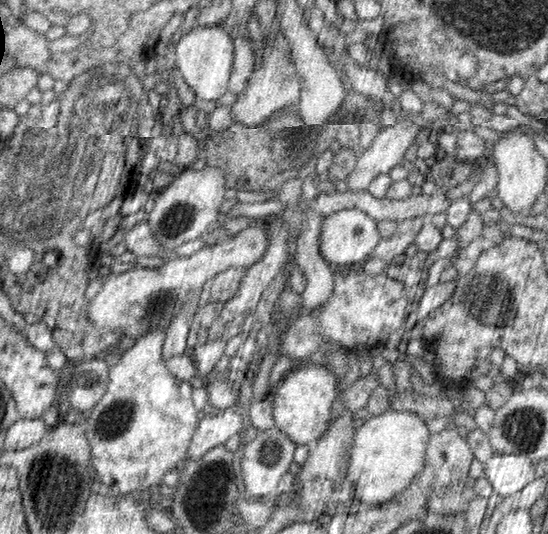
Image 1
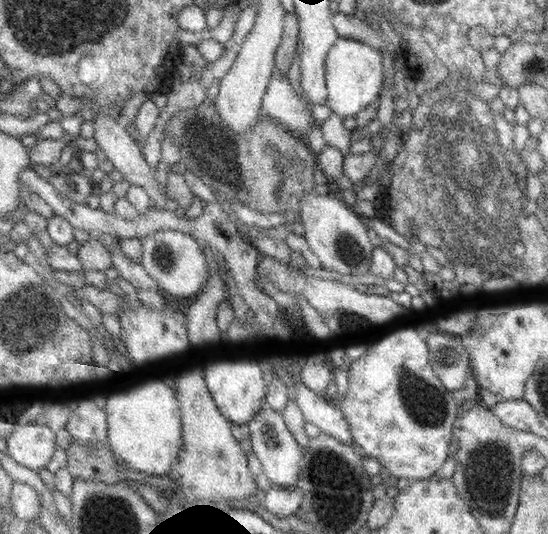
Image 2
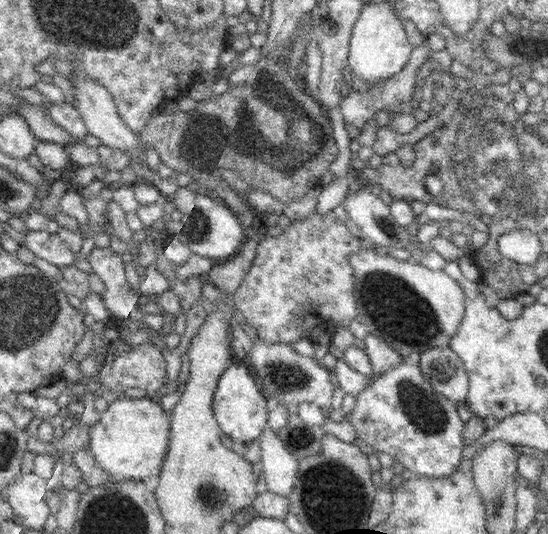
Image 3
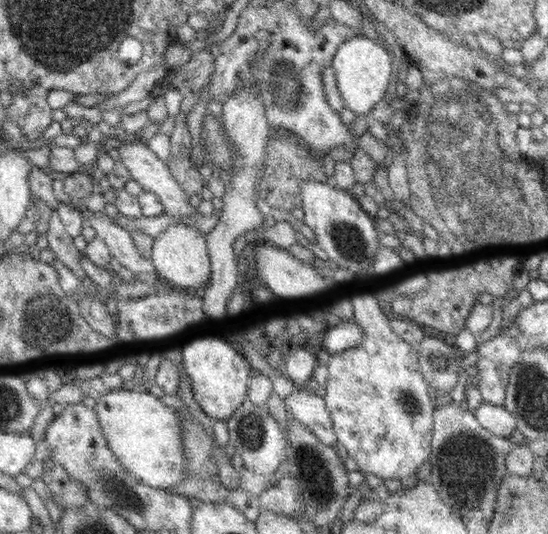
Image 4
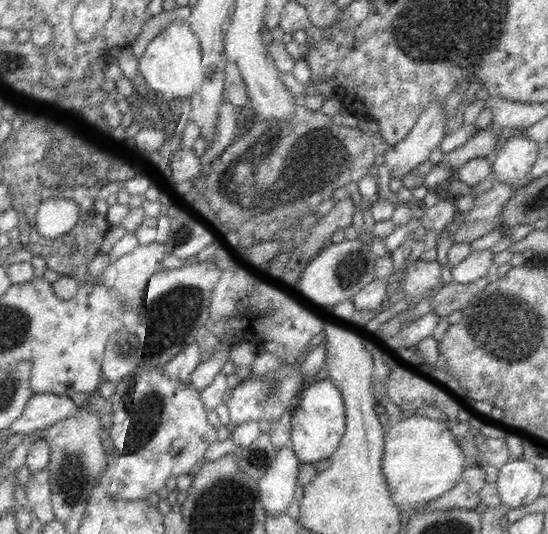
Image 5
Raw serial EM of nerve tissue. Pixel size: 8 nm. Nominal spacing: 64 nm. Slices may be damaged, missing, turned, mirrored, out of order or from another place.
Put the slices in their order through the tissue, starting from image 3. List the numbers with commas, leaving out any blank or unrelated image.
3, 5, 2, 1, 4

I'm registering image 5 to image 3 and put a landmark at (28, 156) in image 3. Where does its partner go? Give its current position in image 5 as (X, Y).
(499, 172)

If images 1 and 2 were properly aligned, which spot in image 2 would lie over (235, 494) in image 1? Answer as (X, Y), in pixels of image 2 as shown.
(305, 483)

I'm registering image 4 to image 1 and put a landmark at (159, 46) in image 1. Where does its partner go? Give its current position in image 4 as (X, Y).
(411, 64)

